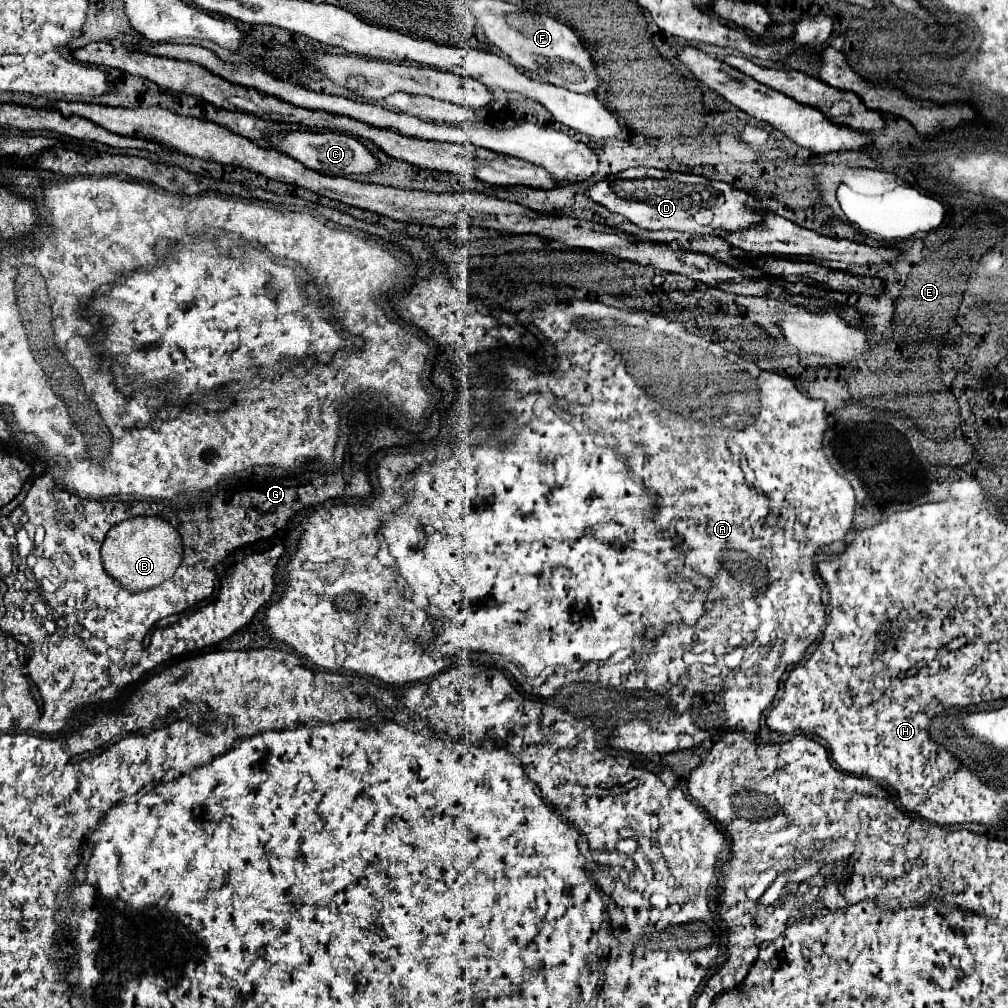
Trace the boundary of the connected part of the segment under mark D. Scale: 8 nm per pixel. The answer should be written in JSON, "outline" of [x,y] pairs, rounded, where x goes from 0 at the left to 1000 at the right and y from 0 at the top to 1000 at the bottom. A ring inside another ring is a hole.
{"outline":[[[627,166],[599,176],[597,180],[583,182],[579,186],[579,193],[599,203],[607,211],[619,213],[623,219],[637,227],[671,227],[685,233],[704,233],[712,225],[720,229],[730,229],[754,219],[752,199],[736,188],[728,188],[722,182],[704,180],[694,174],[667,172],[647,166]],[[696,207],[706,209],[706,219],[702,223],[694,223],[688,217],[690,211]]]}

